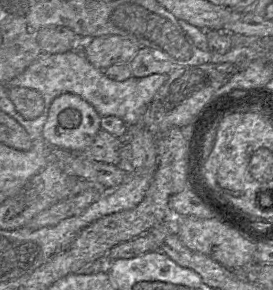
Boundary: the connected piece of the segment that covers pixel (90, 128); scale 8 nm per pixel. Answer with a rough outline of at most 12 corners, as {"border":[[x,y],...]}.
{"border":[[77,94],[52,101],[42,135],[52,147],[88,148],[101,116]]}

